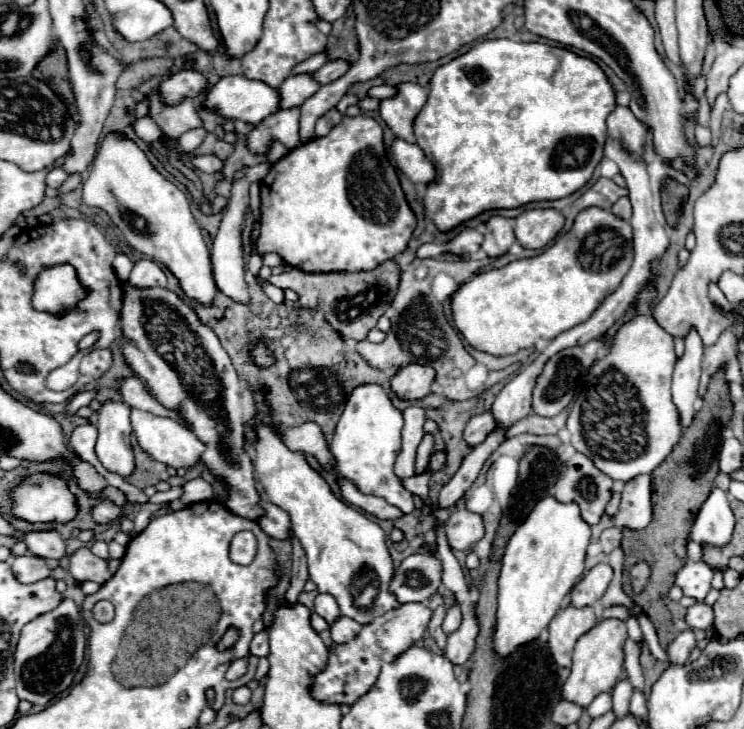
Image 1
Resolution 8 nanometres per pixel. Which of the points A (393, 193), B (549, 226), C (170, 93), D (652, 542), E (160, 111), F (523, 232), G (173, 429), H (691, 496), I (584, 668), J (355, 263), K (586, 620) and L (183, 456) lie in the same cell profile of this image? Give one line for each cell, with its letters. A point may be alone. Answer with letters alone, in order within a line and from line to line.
A J
B F
C
D H
E
G L
I
K

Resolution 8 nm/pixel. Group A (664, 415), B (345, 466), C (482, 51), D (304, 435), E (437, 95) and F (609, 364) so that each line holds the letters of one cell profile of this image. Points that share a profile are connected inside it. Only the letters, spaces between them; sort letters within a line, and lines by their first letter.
A F
B
C E
D

